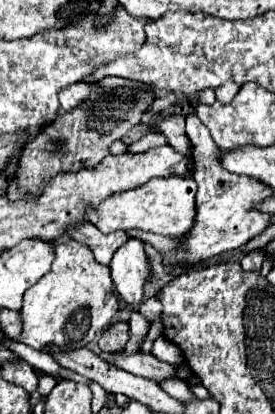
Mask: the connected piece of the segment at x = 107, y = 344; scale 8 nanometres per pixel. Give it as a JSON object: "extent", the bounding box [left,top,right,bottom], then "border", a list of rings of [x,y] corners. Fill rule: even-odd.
{"extent":[99,321,129,353],"border":[[[125,321],[123,323],[115,323],[99,339],[99,349],[105,351],[105,353],[115,353],[115,351],[125,347],[127,339],[129,339],[129,325]]]}

